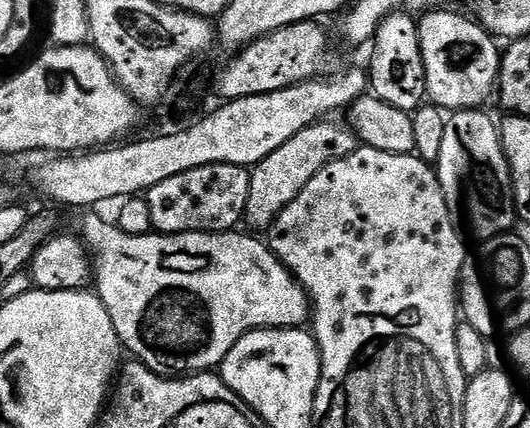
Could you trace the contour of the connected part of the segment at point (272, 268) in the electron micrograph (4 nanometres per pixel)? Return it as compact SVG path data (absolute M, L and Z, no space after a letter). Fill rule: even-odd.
M88 212L80 222L79 237L85 247L90 251L91 261L94 263L94 287L95 293L102 300L106 312L110 312L110 320L114 324L116 334L120 338L121 347L128 350L135 361L148 366L156 374L165 376L187 376L211 371L219 367L224 357L238 344L243 334L249 334L252 330L270 330L273 328L300 328L309 321L310 303L308 295L297 282L296 277L276 259L272 247L267 241L251 238L248 234L241 232L225 232L222 234L158 234L150 233L142 236L130 236L116 227L115 221L103 218L100 212Z

